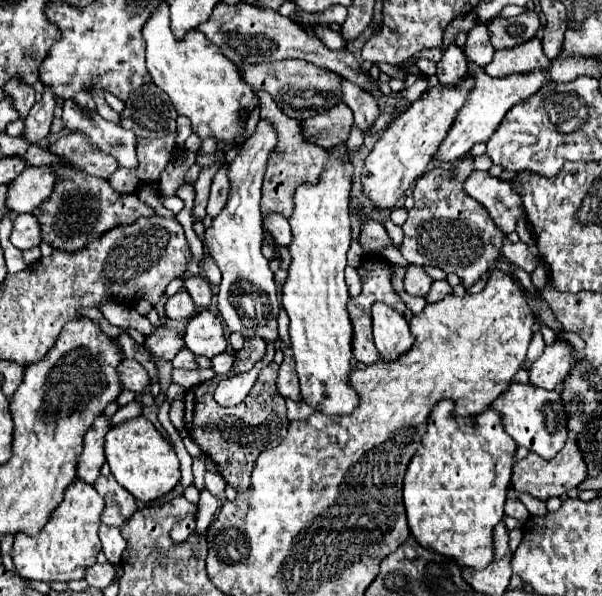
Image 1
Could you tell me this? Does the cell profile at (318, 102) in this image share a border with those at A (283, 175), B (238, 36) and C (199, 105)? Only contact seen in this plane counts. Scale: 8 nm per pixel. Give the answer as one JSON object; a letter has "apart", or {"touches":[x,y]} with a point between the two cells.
{"A":{"touches":[277,104]},"B":{"touches":[296,58]},"C":{"touches":[245,81]}}

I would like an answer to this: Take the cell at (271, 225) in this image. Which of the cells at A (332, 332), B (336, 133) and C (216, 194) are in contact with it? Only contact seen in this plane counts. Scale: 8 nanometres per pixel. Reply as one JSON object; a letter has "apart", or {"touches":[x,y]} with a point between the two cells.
{"A":{"touches":[290,232]},"B":"apart","C":"apart"}

